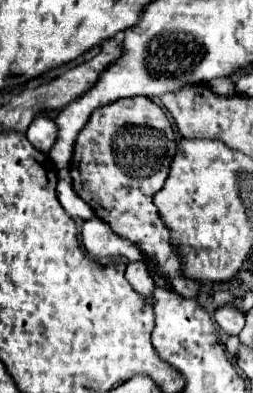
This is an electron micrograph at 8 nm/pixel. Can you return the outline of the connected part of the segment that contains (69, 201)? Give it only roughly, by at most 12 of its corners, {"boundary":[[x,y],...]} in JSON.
{"boundary":[[68,169],[58,173],[56,195],[74,219],[90,219],[94,211],[74,189]]}

